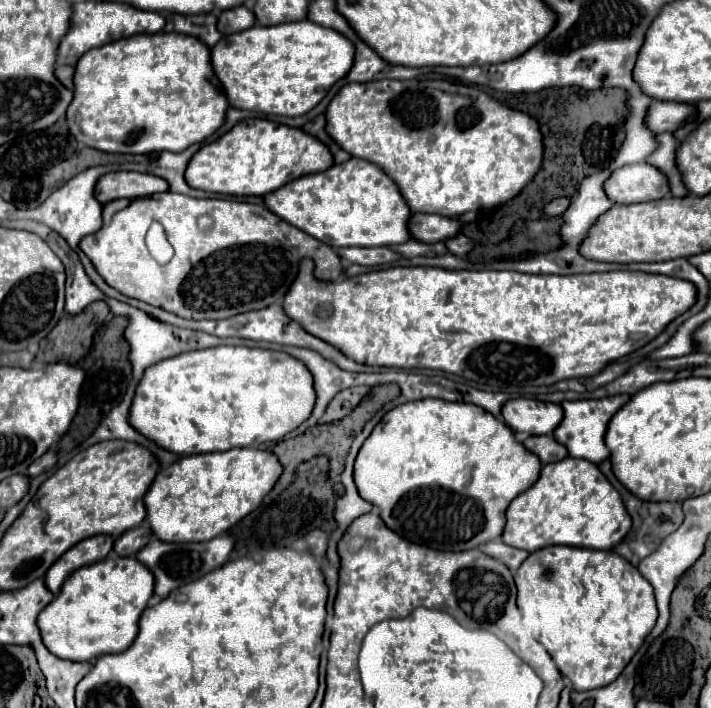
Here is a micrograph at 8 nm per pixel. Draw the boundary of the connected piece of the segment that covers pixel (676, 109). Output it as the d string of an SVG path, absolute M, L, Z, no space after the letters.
M653 101L645 113L645 127L653 133L675 131L695 111L689 103L675 101Z

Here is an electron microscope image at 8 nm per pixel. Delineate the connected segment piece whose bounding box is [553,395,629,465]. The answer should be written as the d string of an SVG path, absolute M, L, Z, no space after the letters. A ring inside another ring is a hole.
M617 395L617 397L605 397L605 399L583 399L583 401L563 401L563 419L553 431L553 437L561 441L569 449L569 457L581 457L589 459L591 463L599 465L603 459L609 457L609 449L603 441L605 429L613 413L629 401L629 395Z

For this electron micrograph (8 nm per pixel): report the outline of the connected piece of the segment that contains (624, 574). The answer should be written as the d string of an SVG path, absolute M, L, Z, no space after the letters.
M545 547L533 551L515 573L517 607L523 619L539 633L539 643L557 663L563 677L569 677L577 691L605 687L619 677L625 665L641 647L657 621L653 587L621 555L613 551L593 551L583 547Z

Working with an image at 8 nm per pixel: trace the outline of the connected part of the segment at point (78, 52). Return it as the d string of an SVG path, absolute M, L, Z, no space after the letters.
M83 1L73 5L71 25L57 49L57 65L75 65L77 59L95 47L113 43L117 39L131 37L135 33L159 33L165 25L165 19L153 11L141 11L125 3L103 3L103 1Z

